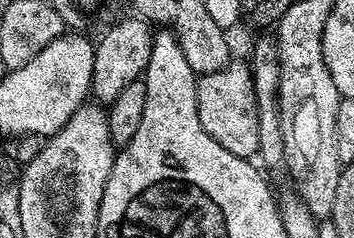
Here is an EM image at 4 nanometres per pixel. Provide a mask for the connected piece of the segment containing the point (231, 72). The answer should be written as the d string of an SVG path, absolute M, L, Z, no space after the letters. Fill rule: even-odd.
M231 61L216 69L216 73L208 73L198 79L198 116L200 125L204 125L204 133L208 133L216 145L228 149L228 153L236 153L236 157L249 160L258 155L260 129L256 89L249 62Z

